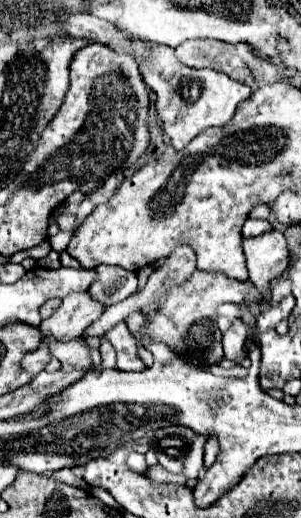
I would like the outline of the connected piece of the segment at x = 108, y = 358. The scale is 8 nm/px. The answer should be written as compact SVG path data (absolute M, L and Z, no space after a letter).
M102 339L102 365L95 367L96 370L116 368L116 355L114 355L114 347Z

